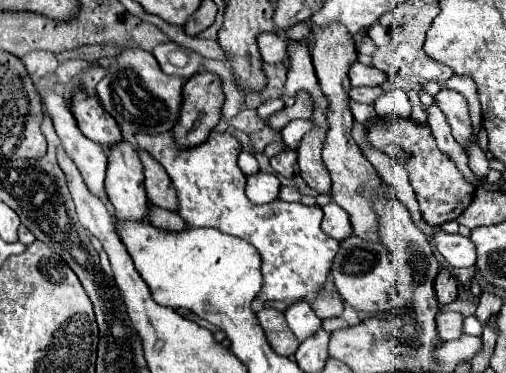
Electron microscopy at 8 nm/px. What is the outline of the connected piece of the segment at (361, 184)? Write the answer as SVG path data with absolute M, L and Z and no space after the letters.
M333 25L331 29L315 29L313 27L315 41L311 45L311 57L313 67L321 85L321 91L329 103L327 107L327 133L325 133L325 145L323 145L323 161L331 175L331 195L333 201L343 207L353 225L353 233L367 239L367 241L379 241L377 235L377 217L371 209L371 195L381 189L379 173L373 169L373 165L363 157L361 149L351 137L353 127L353 115L349 109L349 89L351 81L347 77L349 67L357 61L357 51L353 39L347 35L347 31L341 25Z

